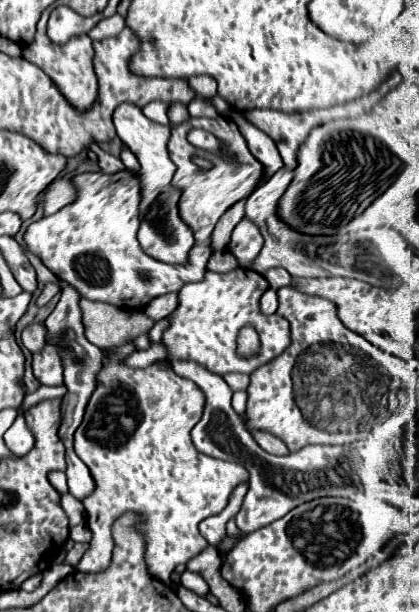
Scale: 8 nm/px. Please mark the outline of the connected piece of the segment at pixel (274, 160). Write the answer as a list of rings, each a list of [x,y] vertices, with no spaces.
[[[231,110],[231,112],[229,112],[229,118],[233,118],[233,120],[237,122],[241,134],[245,136],[245,140],[247,140],[247,144],[249,144],[249,150],[251,150],[253,154],[257,154],[259,162],[263,162],[263,166],[265,166],[265,178],[273,176],[273,172],[277,172],[277,170],[283,166],[281,156],[279,156],[273,140],[271,140],[265,132],[257,130],[253,124],[249,124],[247,120],[241,120],[241,112]]]

